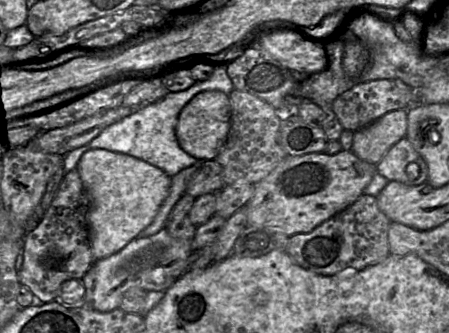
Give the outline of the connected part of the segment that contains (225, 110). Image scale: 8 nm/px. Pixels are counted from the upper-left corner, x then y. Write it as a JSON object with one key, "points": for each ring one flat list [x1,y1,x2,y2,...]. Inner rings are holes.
{"points":[[207,90,194,96,181,110,176,136,180,147,198,160,215,159,223,148,230,131,230,97,220,90]]}

